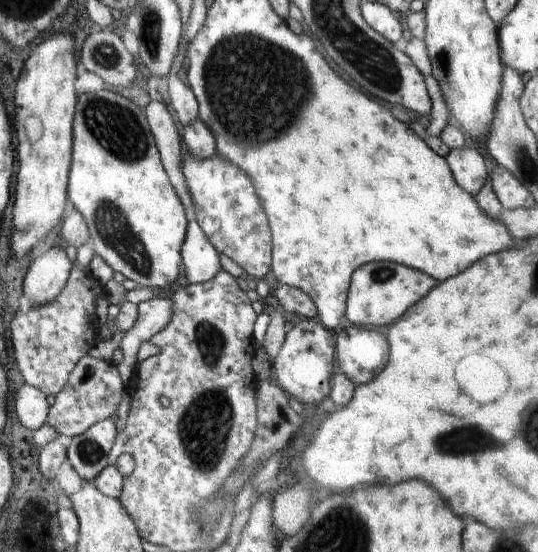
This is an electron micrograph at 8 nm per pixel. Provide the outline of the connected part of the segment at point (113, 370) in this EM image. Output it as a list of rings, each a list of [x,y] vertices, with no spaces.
[[[90,354],[83,355],[71,371],[65,387],[58,393],[55,403],[49,407],[47,423],[68,441],[85,433],[95,423],[111,417],[117,411],[124,393],[125,386],[113,358],[105,360],[93,358]]]

